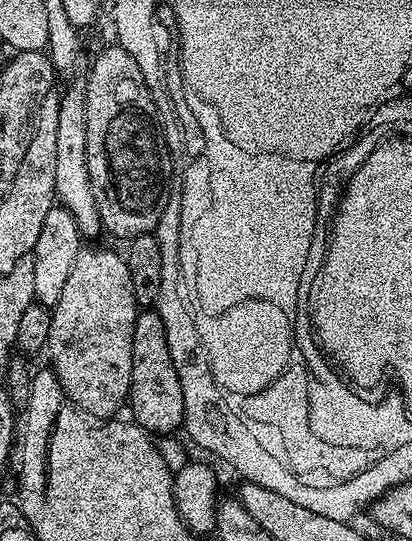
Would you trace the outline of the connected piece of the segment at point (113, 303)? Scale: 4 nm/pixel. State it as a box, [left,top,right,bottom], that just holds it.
[46,245,139,421]

